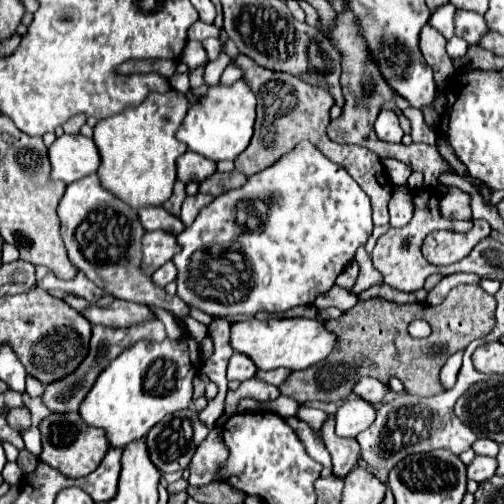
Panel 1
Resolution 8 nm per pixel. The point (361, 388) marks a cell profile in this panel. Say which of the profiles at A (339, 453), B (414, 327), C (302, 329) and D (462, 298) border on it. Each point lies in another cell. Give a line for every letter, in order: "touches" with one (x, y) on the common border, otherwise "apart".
A: apart
B: apart
C: apart
D: touches (368, 377)

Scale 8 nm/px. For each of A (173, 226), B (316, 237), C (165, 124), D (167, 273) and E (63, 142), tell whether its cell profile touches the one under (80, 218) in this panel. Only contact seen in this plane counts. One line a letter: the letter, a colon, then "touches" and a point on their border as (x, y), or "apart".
A: touches (140, 221)
B: touches (182, 300)
C: touches (113, 193)
D: touches (155, 283)
E: touches (80, 178)

